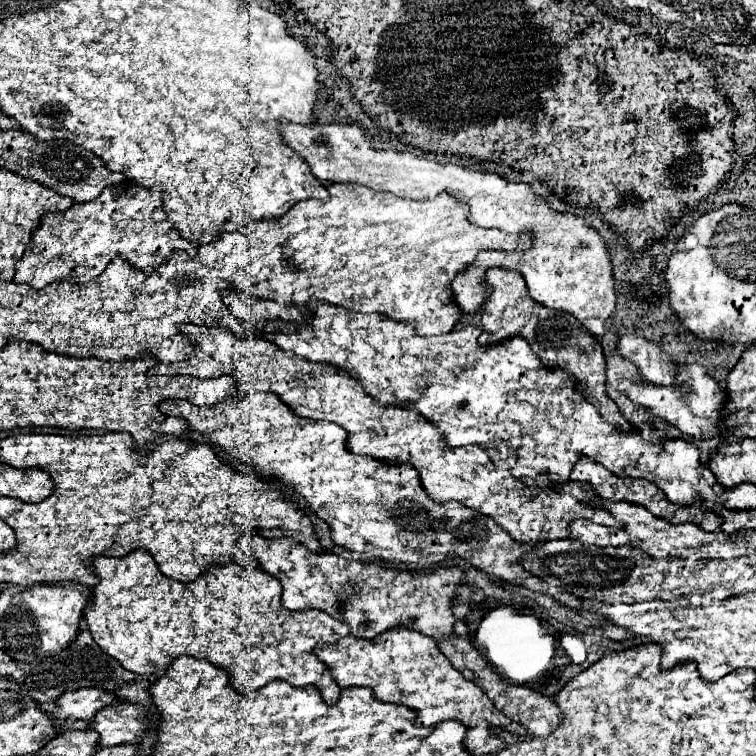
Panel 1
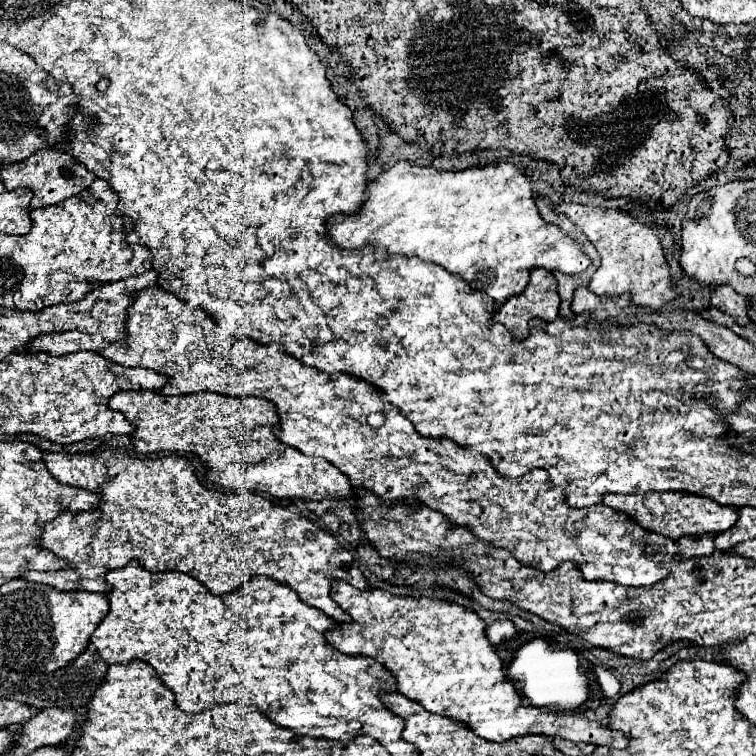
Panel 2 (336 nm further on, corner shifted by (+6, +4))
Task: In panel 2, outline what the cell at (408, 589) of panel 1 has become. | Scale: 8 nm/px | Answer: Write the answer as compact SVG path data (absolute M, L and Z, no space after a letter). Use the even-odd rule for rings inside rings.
M335 582L331 596L355 622L339 624L341 630L327 632L329 644L341 654L369 656L381 662L397 676L399 692L423 704L425 710L453 718L491 742L541 734L619 750L629 746L623 732L591 722L581 714L553 714L525 706L507 672L503 672L503 660L487 640L487 624L475 612L445 600L399 598L377 588L357 590L347 582Z

